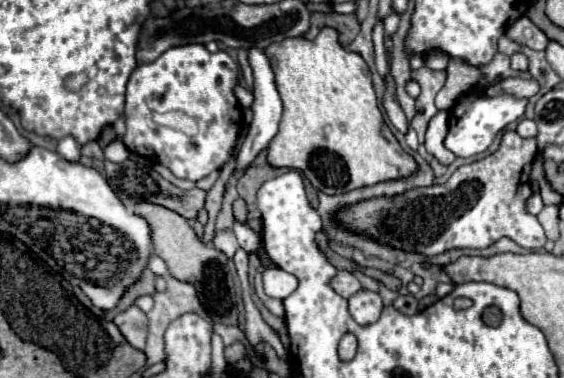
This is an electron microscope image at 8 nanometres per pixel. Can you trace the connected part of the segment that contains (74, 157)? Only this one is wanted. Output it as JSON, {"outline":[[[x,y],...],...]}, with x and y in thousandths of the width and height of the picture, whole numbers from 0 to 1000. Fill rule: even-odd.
{"outline":[[[113,362],[110,368],[110,384],[103,384],[99,394],[113,421],[121,426],[138,426],[142,421],[142,384],[138,373],[131,373],[131,362]],[[110,389],[110,394],[106,394]]]}

